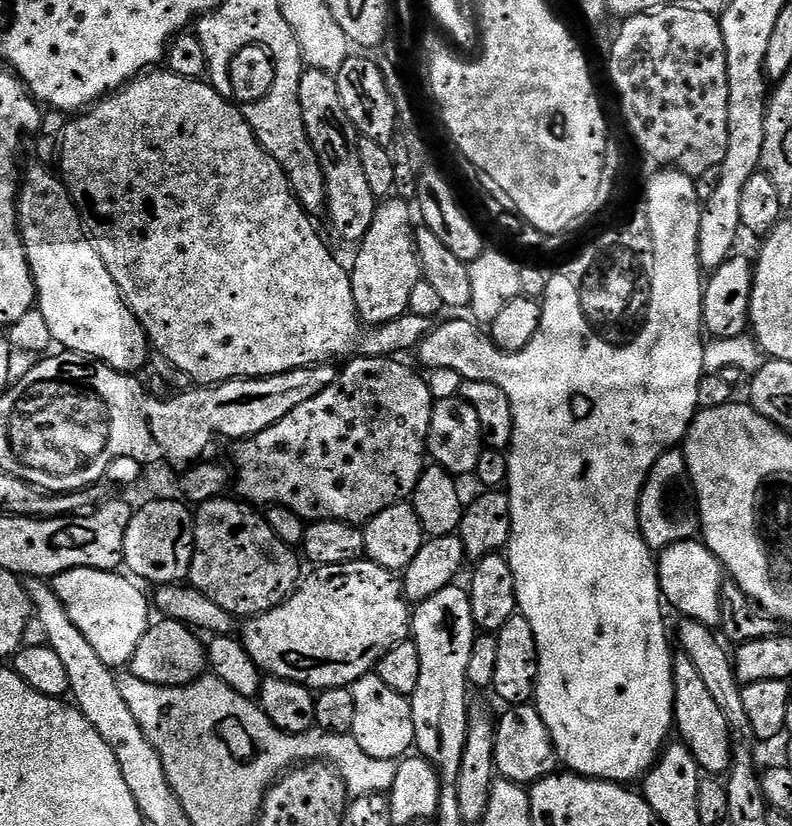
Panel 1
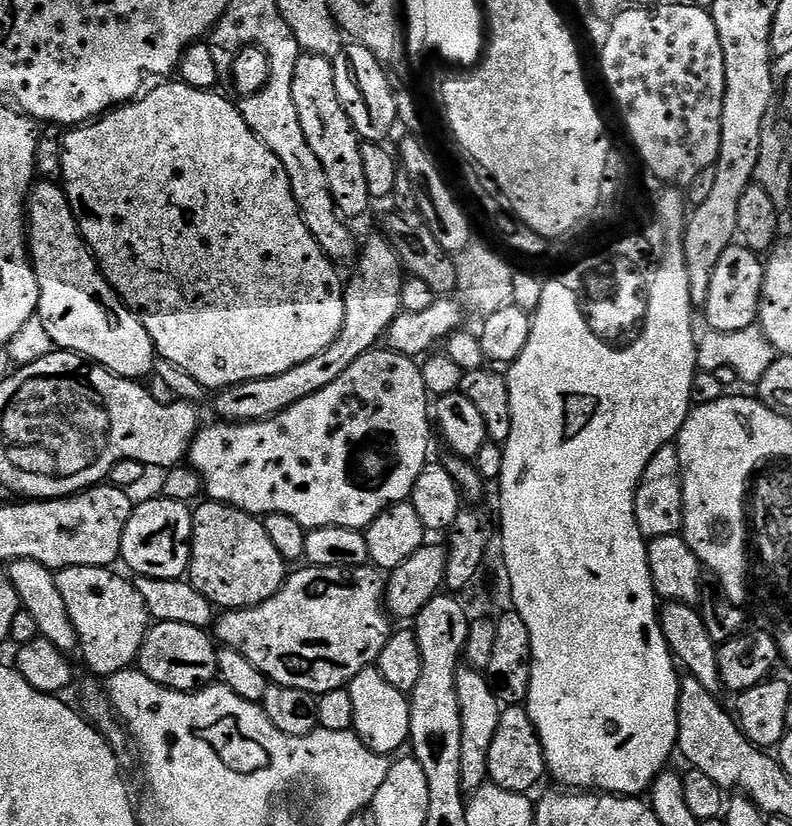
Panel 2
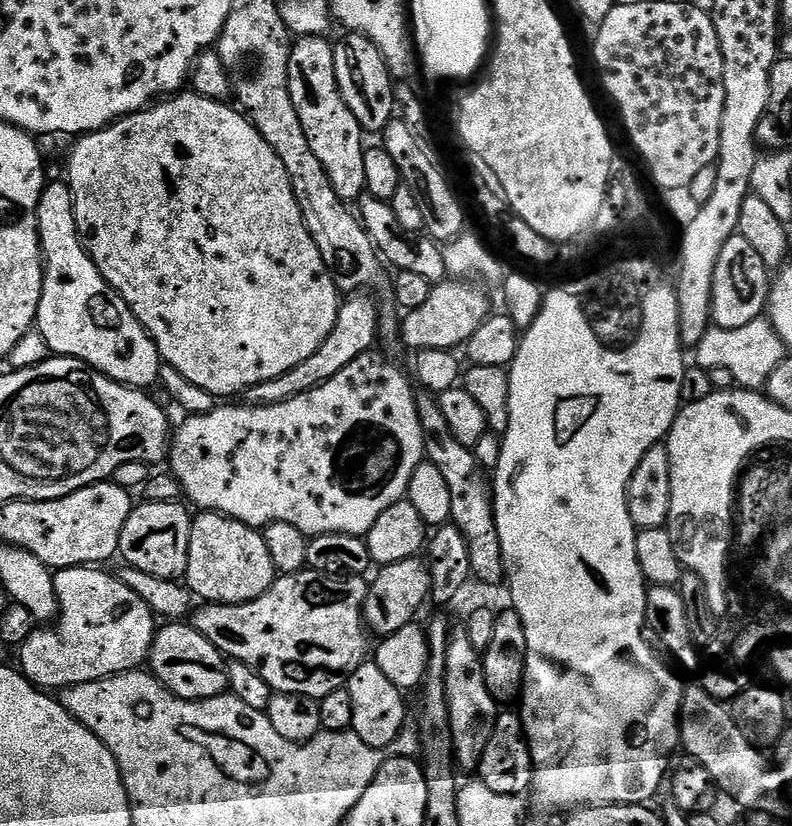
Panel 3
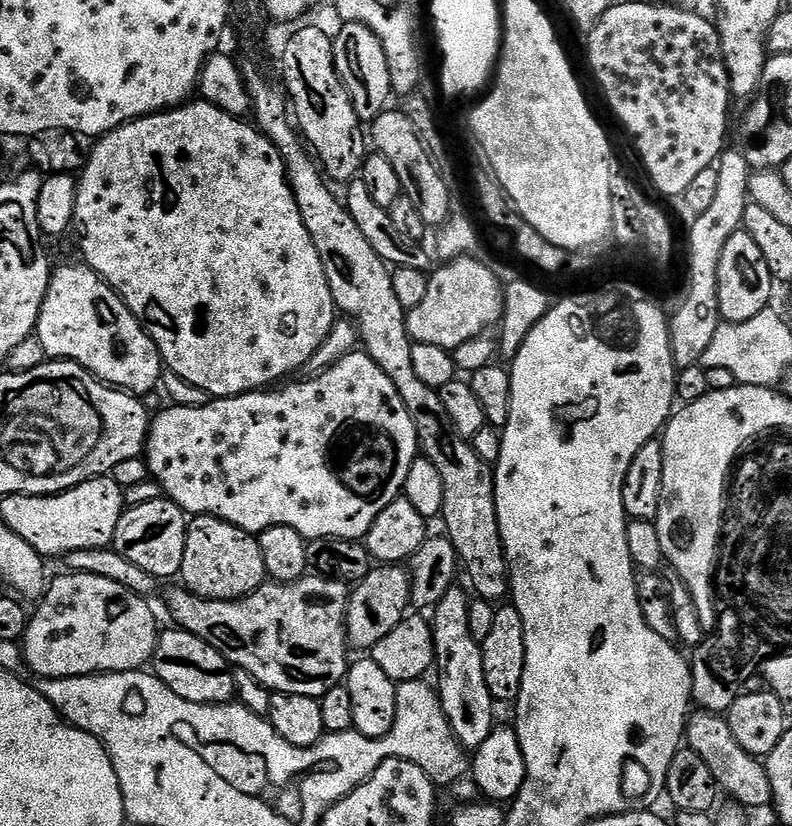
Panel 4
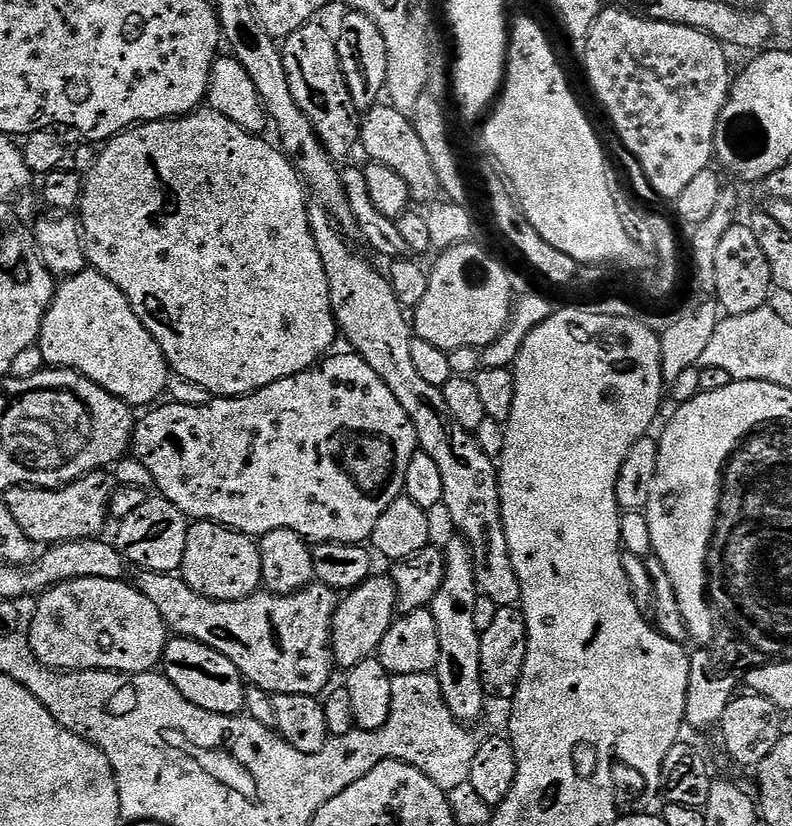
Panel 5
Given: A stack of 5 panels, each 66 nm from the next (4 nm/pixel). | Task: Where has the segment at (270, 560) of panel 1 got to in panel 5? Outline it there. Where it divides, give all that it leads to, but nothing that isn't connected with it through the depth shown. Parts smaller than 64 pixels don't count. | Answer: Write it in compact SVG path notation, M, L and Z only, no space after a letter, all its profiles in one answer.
M197 520L189 523L186 534L186 554L182 554L179 575L198 594L211 600L241 600L253 596L262 584L262 558L259 543L251 536L243 536L233 528L216 524L213 520Z

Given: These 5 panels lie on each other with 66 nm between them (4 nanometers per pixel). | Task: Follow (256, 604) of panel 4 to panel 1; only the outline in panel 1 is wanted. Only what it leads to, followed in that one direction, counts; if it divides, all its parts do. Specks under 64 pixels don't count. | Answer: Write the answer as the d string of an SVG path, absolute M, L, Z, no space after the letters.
M365 558L354 562L346 562L342 566L317 567L312 570L309 576L307 573L297 584L296 591L291 596L287 596L280 605L270 609L269 612L263 612L261 616L254 616L243 621L242 632L244 628L244 636L242 635L242 643L244 649L250 654L250 658L254 658L254 662L260 668L261 673L286 678L290 682L298 682L302 686L313 690L346 688L358 678L369 675L382 658L382 654L386 654L386 650L394 650L394 646L398 646L404 640L409 639L412 630L412 614L413 609L410 607L408 597L404 595L404 586L398 579L397 573L392 572L389 568L378 566L373 560Z

